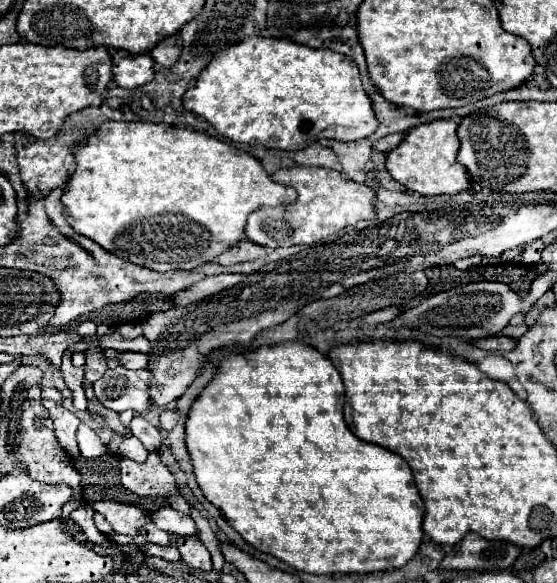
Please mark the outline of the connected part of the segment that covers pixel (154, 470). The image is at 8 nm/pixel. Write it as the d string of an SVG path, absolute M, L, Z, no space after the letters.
M149 453L147 463L121 461L119 465L121 485L140 497L167 497L169 503L177 503L177 511L189 515L189 503L181 497L175 477L159 461L157 453Z

